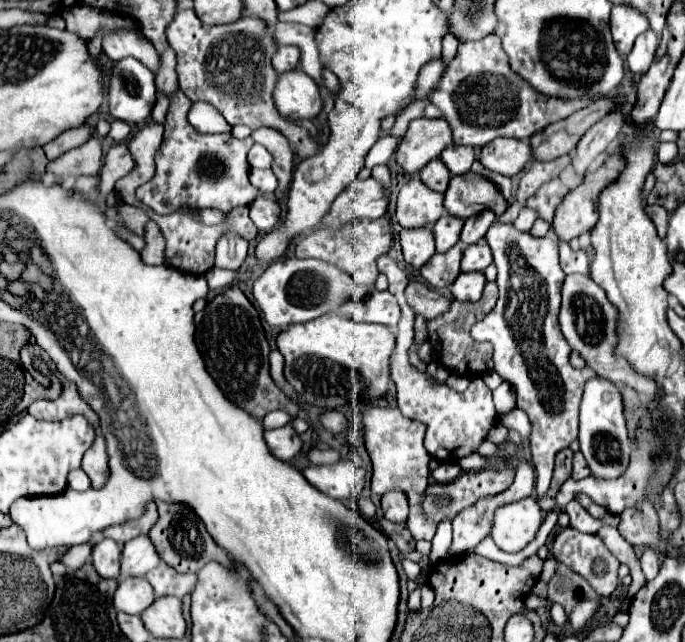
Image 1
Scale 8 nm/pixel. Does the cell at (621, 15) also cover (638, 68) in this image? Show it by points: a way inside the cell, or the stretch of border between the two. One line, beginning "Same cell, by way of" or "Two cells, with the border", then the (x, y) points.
Two cells, with the border (625, 57), (628, 57), (628, 54), (632, 52), (632, 48), (634, 47), (636, 38), (640, 37), (640, 34), (647, 32), (649, 29)

